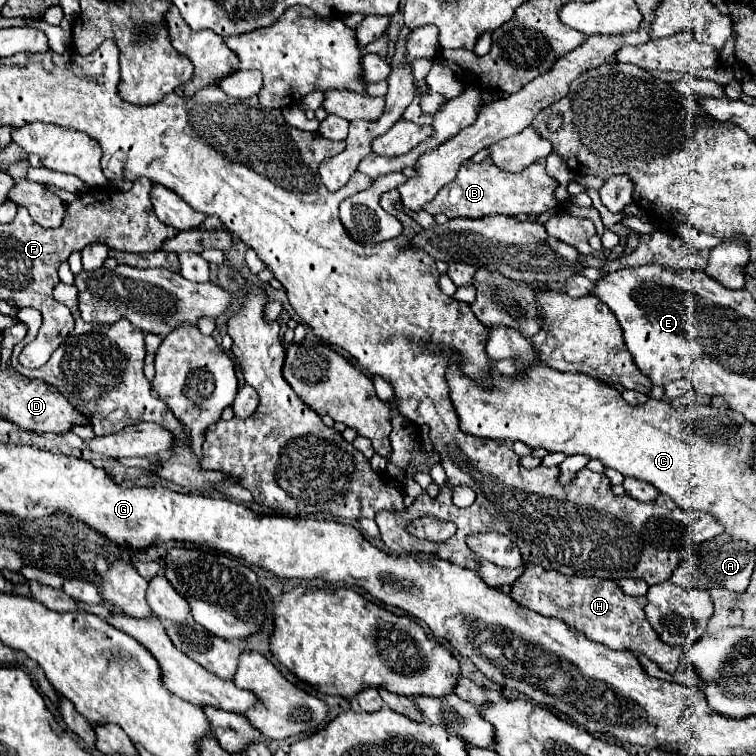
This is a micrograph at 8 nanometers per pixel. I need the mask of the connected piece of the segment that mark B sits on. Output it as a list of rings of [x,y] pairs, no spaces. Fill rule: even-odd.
[[[467,160],[459,166],[457,178],[451,184],[445,184],[435,200],[427,202],[423,206],[425,212],[431,216],[435,214],[445,214],[447,218],[483,218],[489,214],[507,214],[507,216],[517,216],[517,214],[527,214],[527,216],[537,216],[543,212],[559,210],[563,204],[555,200],[555,190],[559,182],[551,178],[545,172],[545,160],[537,160],[523,172],[505,172],[497,168],[491,160],[483,160],[479,164]]]

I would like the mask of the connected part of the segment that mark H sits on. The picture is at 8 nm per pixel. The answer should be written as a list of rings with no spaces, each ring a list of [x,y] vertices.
[[[527,564],[523,576],[513,584],[511,598],[541,616],[563,620],[565,624],[587,634],[593,642],[601,642],[613,650],[631,650],[645,654],[665,672],[673,674],[679,666],[681,648],[665,644],[645,618],[643,604],[647,604],[647,598],[625,596],[625,592],[613,580],[563,576],[557,570],[545,570],[543,566]]]

